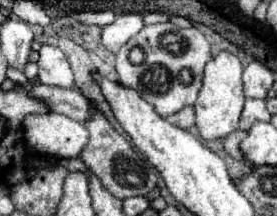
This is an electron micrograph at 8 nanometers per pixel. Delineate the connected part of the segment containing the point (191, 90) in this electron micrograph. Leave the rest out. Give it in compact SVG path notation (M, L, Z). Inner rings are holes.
M157 23L157 25L147 25L143 27L133 39L129 39L121 51L117 53L117 73L121 77L121 83L129 89L135 89L147 103L155 107L155 111L161 117L169 117L183 107L189 107L195 103L199 87L201 87L201 77L203 77L203 67L211 59L211 45L209 41L199 35L199 29L181 29L173 23ZM133 47L143 49L145 59L141 65L133 65L129 61L129 51ZM187 67L193 73L193 81L189 85L181 83L179 71Z

